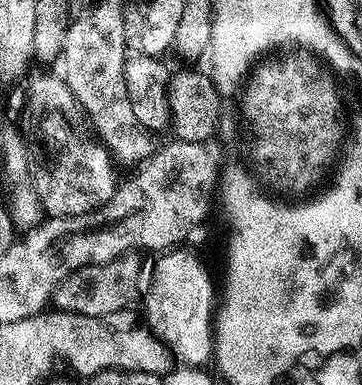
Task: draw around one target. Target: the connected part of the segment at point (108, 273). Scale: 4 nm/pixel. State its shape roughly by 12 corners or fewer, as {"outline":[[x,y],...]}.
{"outline":[[132,252],[72,270],[57,310],[105,316],[134,307],[143,262]]}

